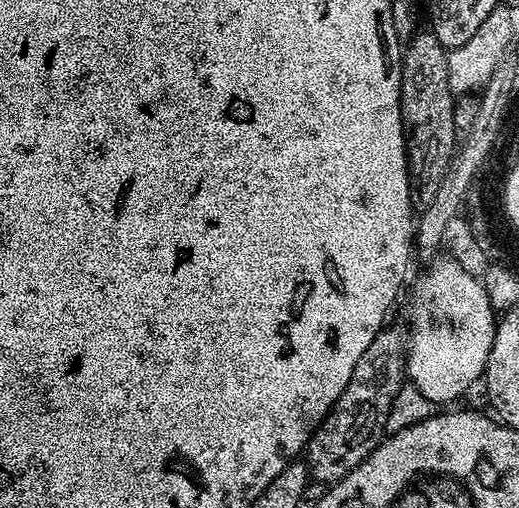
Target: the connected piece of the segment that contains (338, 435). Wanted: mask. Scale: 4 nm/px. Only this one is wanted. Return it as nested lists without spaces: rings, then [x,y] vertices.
[[[393,325],[387,326],[368,345],[364,357],[356,361],[356,369],[352,369],[352,377],[348,385],[344,385],[344,393],[334,402],[333,409],[326,414],[325,421],[314,431],[313,437],[306,445],[304,452],[305,462],[310,468],[310,474],[315,480],[318,479],[322,485],[333,485],[340,482],[356,465],[360,465],[378,448],[384,436],[387,434],[385,421],[388,420],[388,413],[392,408],[392,403],[396,400],[396,395],[403,387],[406,379],[406,341],[407,336],[402,335]]]

